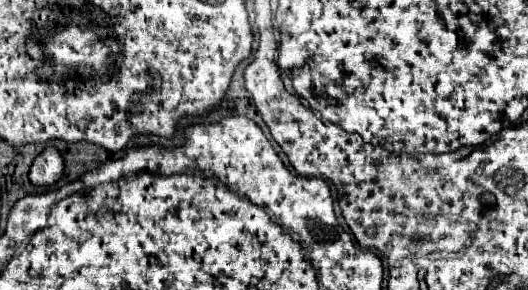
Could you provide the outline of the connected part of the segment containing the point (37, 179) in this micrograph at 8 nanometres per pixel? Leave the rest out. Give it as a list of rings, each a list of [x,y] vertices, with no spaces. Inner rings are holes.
[[[54,146],[44,148],[32,162],[30,182],[34,186],[52,186],[64,172],[64,158]]]

